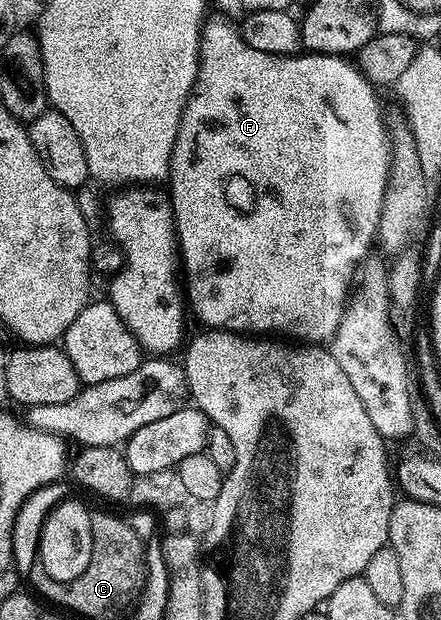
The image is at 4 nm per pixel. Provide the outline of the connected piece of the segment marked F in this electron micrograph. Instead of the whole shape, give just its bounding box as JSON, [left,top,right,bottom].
[167,17,390,343]

